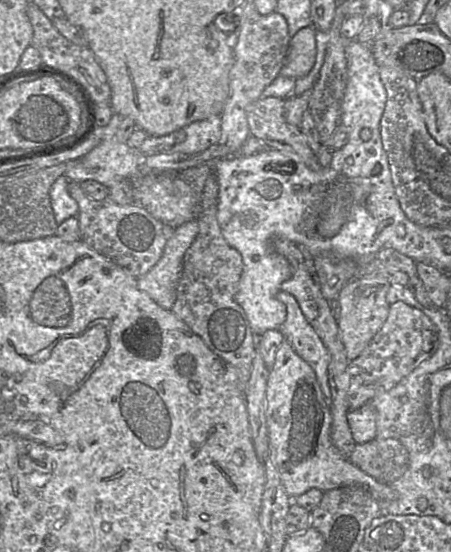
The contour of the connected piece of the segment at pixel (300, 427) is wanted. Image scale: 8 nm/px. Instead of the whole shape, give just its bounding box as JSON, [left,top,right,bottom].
[266,340,397,503]

